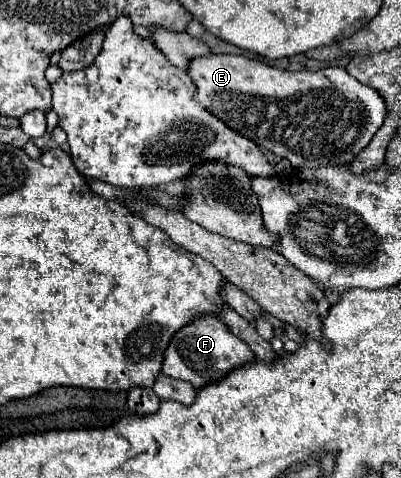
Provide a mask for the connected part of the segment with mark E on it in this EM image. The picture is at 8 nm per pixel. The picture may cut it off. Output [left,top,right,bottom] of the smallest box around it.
[187,55,385,167]

